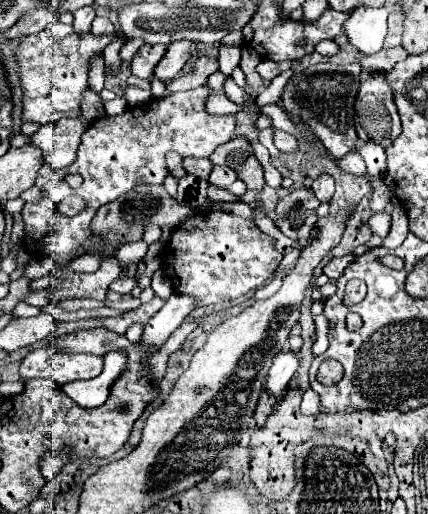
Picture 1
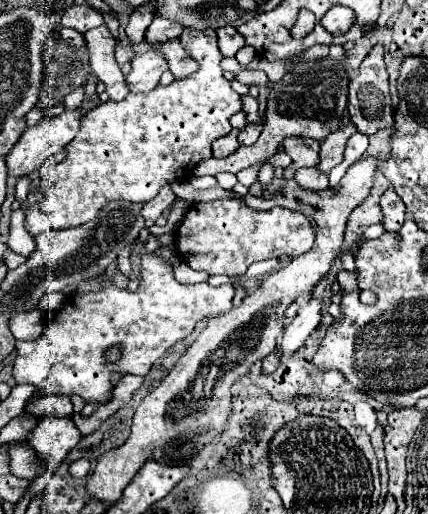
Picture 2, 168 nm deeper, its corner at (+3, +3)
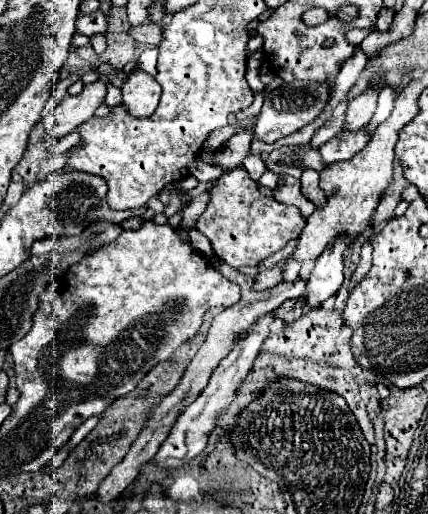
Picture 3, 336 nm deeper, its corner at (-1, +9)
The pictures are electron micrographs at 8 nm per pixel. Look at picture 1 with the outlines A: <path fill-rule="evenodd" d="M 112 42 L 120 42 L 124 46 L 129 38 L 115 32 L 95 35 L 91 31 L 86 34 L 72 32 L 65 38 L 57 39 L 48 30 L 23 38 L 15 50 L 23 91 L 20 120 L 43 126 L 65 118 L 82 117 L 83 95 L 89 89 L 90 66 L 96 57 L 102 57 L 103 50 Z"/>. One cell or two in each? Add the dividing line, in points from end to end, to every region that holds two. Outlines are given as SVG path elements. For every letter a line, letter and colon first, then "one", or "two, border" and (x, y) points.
A: one

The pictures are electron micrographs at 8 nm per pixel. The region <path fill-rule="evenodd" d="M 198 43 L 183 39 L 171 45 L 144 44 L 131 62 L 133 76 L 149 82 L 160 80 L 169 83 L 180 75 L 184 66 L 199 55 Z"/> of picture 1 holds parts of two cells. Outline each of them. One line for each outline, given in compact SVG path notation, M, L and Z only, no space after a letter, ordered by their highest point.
M183 39L167 45L165 56L161 58L155 67L155 78L161 82L169 83L180 75L184 66L196 59L199 55L198 43Z
M144 44L144 46L134 54L131 62L131 72L133 76L144 78L149 82L156 80L155 67L165 56L167 45L164 44Z

